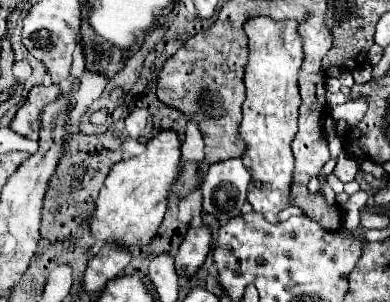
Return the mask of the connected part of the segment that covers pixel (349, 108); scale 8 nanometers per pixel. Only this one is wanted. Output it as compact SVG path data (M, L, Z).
M356 99L356 101L348 101L348 103L342 103L342 105L330 107L328 115L332 119L346 119L348 127L354 127L364 117L366 109L368 109L368 103L364 99Z

